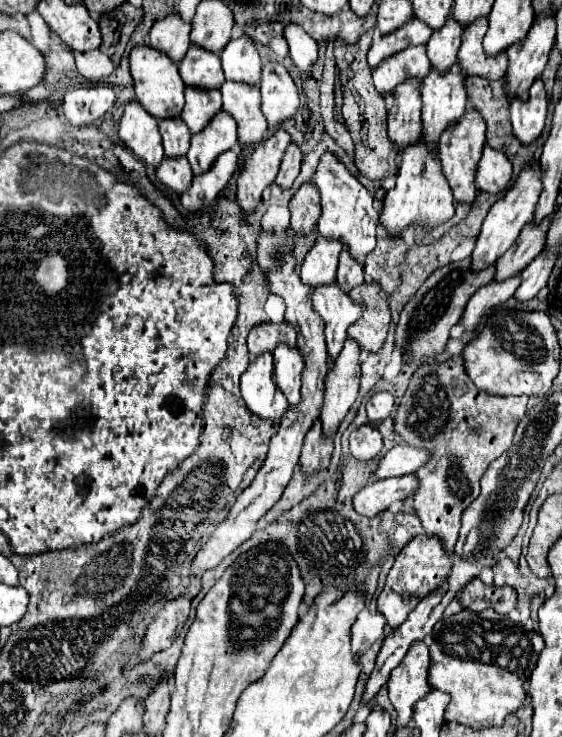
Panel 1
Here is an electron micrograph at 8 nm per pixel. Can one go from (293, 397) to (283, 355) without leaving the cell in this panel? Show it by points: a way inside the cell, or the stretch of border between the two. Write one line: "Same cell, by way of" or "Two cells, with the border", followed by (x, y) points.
Same cell, by way of (293, 395), (292, 385)

